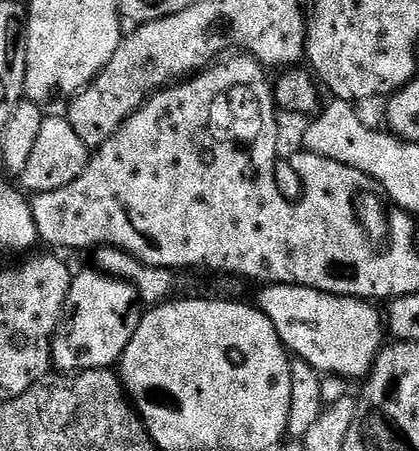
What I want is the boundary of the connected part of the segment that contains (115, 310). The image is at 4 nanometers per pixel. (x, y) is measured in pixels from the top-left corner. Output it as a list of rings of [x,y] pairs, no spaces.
[[[93,267],[78,272],[71,283],[64,314],[53,336],[52,368],[58,373],[113,369],[127,351],[127,343],[131,343],[142,316],[143,309],[134,285]]]

